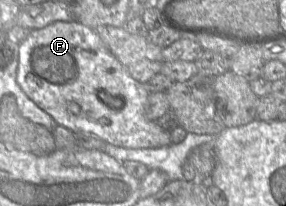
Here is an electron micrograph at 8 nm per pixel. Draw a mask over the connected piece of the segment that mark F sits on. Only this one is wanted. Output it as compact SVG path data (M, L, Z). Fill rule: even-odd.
M75 19L30 31L19 44L16 80L32 101L72 132L90 133L131 149L172 144L170 132L147 118L146 86L129 74L96 30Z

